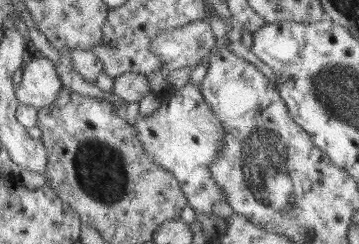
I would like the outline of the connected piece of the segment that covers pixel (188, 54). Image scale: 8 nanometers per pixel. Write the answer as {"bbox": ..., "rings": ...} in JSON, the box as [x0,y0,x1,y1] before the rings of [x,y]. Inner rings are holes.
{"bbox":[151,19,216,72],"rings":[[[207,19],[195,20],[171,28],[153,38],[151,51],[161,57],[164,72],[190,66],[194,68],[201,59],[209,55],[216,40]]]}

